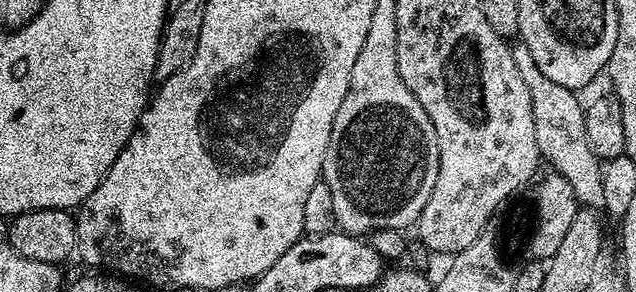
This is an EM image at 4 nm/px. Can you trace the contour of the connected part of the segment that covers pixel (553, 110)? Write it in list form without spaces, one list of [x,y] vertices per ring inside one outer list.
[[[522,42],[511,44],[513,62],[517,62],[517,71],[525,86],[529,86],[529,98],[533,106],[533,130],[537,130],[537,146],[540,157],[552,164],[554,171],[563,176],[573,186],[573,194],[580,205],[598,209],[603,203],[601,190],[601,162],[589,150],[589,142],[585,142],[584,101],[578,100],[576,93],[565,86],[557,86],[541,70],[537,70],[537,62],[533,62],[533,54],[529,54],[529,46]]]

